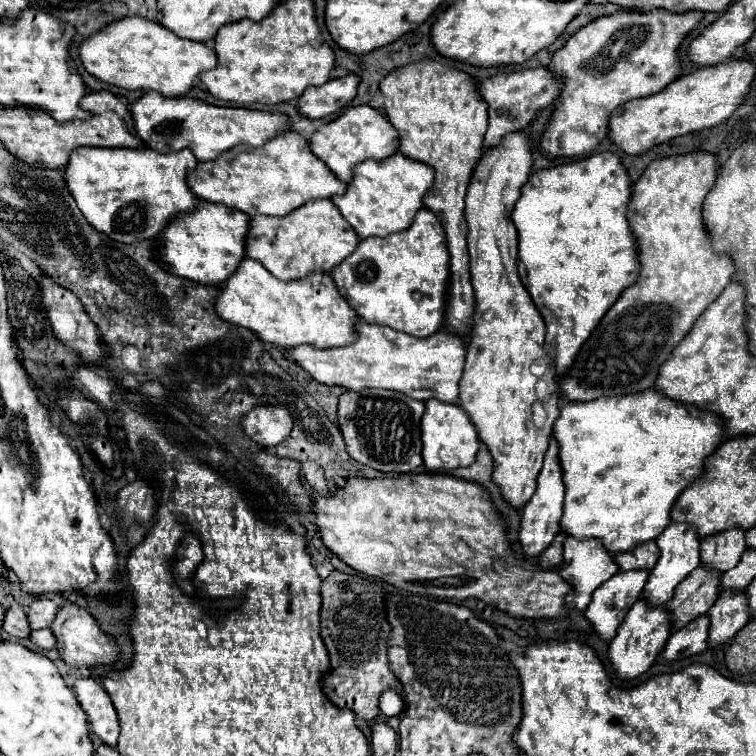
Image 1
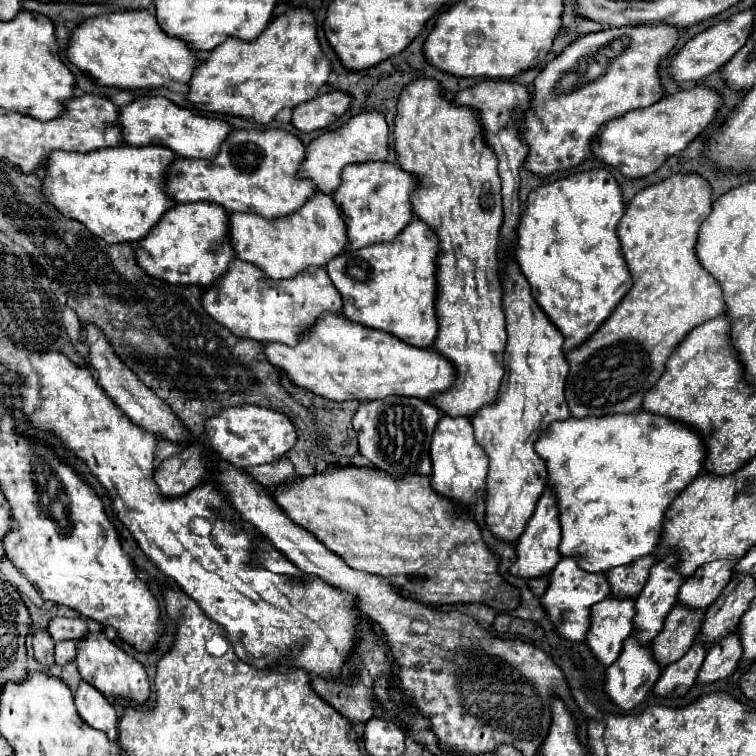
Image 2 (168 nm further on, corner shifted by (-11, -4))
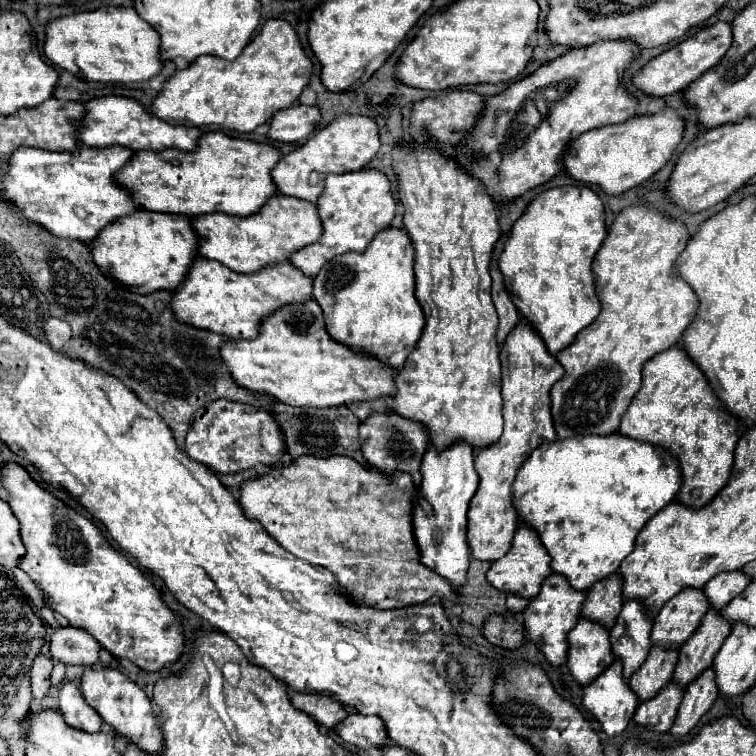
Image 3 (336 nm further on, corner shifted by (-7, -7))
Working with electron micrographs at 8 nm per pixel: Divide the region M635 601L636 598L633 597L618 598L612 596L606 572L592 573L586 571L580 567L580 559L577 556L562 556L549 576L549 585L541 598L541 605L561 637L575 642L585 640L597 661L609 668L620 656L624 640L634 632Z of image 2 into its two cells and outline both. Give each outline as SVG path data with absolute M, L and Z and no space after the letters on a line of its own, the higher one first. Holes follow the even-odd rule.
M562 556L549 576L549 585L541 598L541 605L561 637L580 642L586 639L590 630L593 605L606 599L610 594L611 586L608 584L606 572L586 571L580 567L580 559L577 556Z
M610 594L606 599L594 604L591 609L591 625L585 641L597 661L605 665L606 668L609 668L620 656L624 640L634 632L635 601L636 598L633 597L618 598Z

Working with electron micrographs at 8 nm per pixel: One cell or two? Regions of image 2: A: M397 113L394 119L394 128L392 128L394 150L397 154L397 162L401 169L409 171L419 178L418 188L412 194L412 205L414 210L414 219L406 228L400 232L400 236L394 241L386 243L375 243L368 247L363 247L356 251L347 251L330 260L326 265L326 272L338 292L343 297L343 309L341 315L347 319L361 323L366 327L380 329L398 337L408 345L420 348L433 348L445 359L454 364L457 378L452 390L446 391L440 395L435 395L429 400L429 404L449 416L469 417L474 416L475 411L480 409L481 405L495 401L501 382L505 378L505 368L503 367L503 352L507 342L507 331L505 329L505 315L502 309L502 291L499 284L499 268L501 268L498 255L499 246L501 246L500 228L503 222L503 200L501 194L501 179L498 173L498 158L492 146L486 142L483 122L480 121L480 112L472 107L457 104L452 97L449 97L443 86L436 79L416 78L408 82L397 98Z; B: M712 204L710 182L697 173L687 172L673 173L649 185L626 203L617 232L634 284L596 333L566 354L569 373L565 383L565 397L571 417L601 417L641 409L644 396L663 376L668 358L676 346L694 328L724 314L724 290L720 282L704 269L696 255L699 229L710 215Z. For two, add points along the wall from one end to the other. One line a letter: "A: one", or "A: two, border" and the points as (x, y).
A: two, border (414, 216), (421, 218), (433, 230), (439, 241), (435, 298), (438, 328), (432, 347)
B: one

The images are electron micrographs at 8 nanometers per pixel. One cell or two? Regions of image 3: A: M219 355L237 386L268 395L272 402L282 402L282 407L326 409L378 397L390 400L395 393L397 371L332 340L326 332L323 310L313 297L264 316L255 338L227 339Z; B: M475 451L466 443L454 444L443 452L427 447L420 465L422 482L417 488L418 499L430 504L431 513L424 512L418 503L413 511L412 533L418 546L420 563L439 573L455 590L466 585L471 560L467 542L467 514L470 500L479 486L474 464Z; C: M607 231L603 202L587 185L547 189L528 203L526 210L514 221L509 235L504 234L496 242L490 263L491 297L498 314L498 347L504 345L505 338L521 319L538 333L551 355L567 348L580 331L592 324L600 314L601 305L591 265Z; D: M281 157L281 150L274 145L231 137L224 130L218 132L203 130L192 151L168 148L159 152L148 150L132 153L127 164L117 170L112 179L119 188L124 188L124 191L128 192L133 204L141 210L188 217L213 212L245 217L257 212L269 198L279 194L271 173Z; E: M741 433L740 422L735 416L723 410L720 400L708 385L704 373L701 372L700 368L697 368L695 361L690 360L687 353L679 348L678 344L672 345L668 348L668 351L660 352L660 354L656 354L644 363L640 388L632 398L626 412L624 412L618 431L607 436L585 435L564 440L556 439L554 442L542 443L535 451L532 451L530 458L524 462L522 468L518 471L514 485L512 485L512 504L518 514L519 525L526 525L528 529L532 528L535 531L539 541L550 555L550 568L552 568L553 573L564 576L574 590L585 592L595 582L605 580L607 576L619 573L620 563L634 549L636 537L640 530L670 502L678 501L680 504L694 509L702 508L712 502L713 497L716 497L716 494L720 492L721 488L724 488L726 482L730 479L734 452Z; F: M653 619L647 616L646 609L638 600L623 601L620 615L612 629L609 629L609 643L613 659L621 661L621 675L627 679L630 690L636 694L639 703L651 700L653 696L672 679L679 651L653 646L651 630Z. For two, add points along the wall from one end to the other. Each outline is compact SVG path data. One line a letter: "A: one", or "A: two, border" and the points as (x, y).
A: one
B: one
C: two, border (508, 235), (498, 253), (496, 264), (504, 281), (505, 290), (514, 304), (520, 319)
D: one
E: two, border (616, 431), (660, 446), (676, 461), (679, 466), (680, 485), (674, 495), (675, 500)
F: two, border (652, 645), (645, 659), (627, 679)

